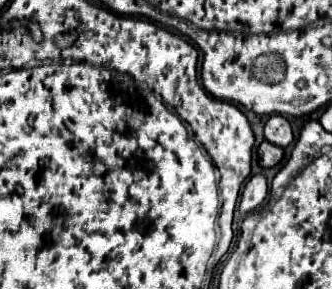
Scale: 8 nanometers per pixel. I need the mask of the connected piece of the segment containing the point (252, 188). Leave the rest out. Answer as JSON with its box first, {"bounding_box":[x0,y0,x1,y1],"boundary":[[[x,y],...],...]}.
{"bounding_box":[239,174,267,214],"boundary":[[[257,174],[245,184],[239,200],[239,210],[243,214],[253,212],[265,200],[265,196],[267,196],[267,180],[263,174]]]}

